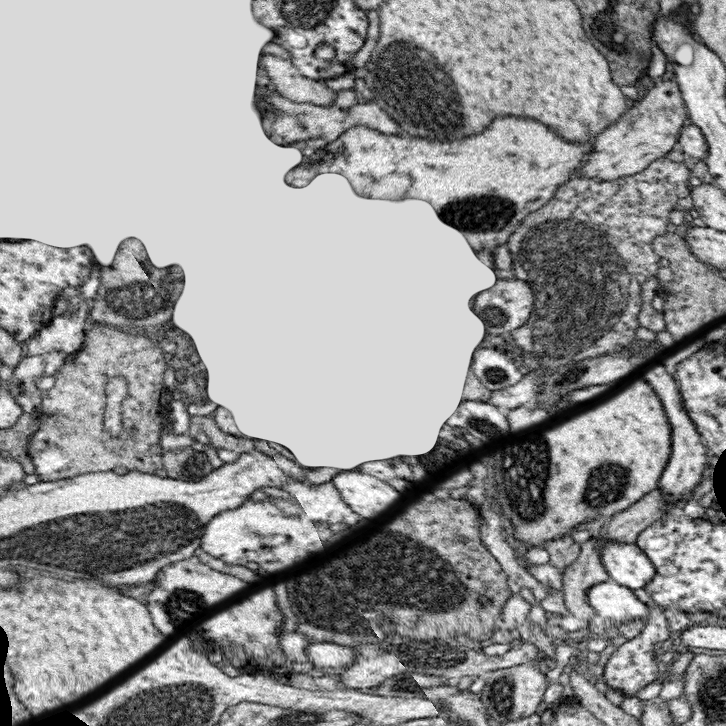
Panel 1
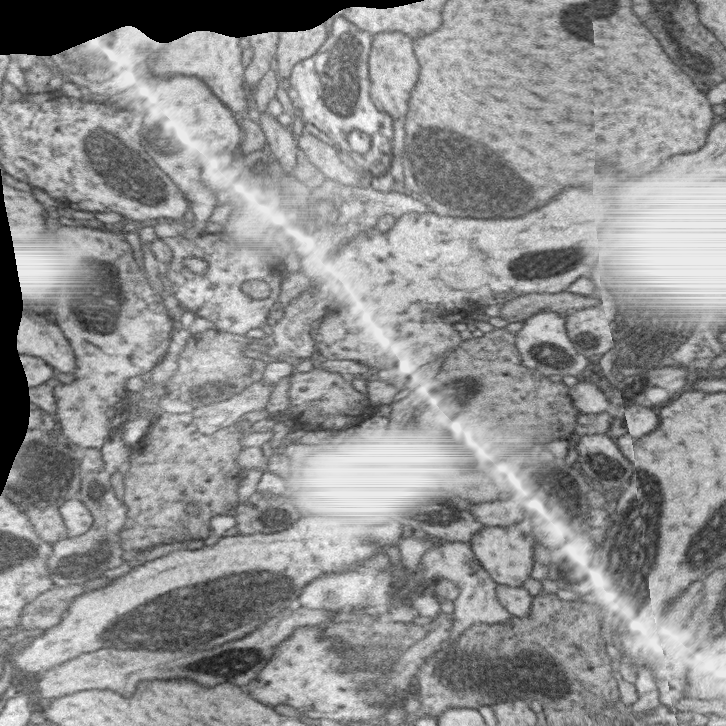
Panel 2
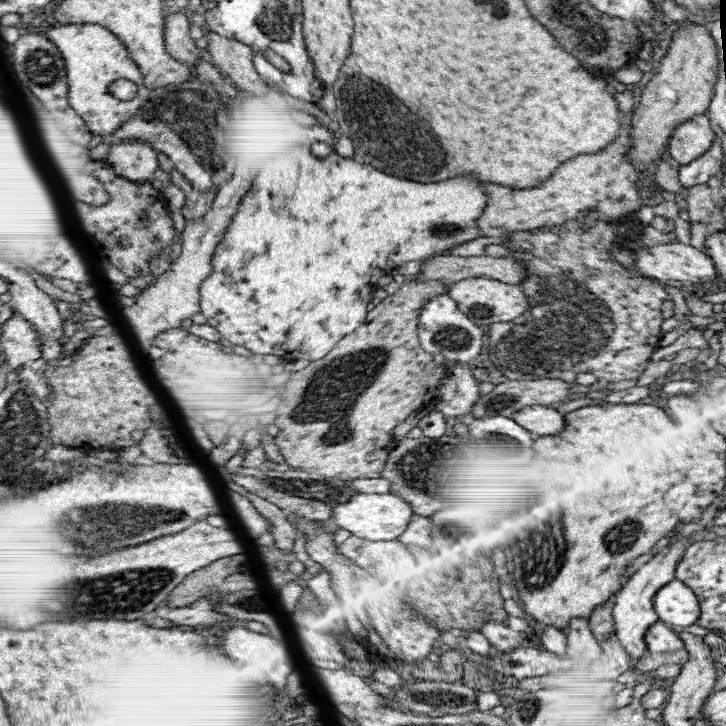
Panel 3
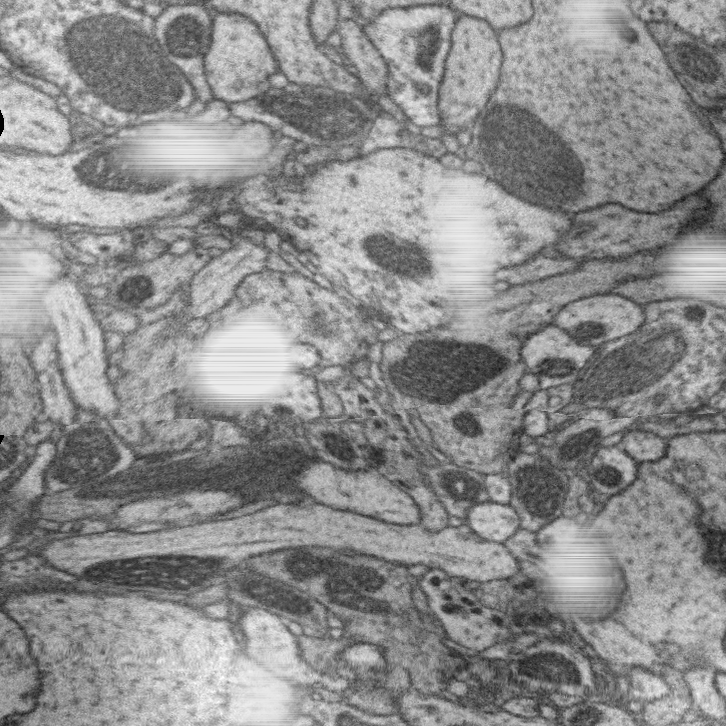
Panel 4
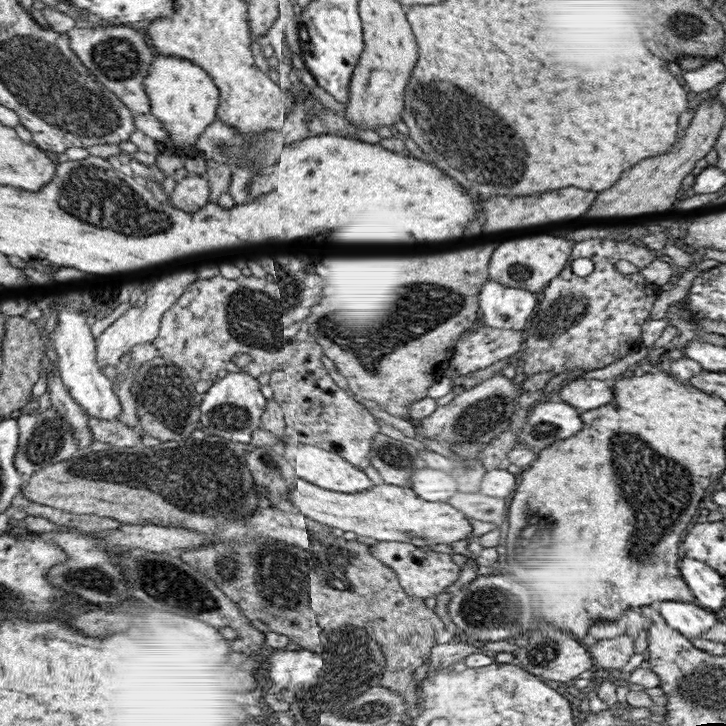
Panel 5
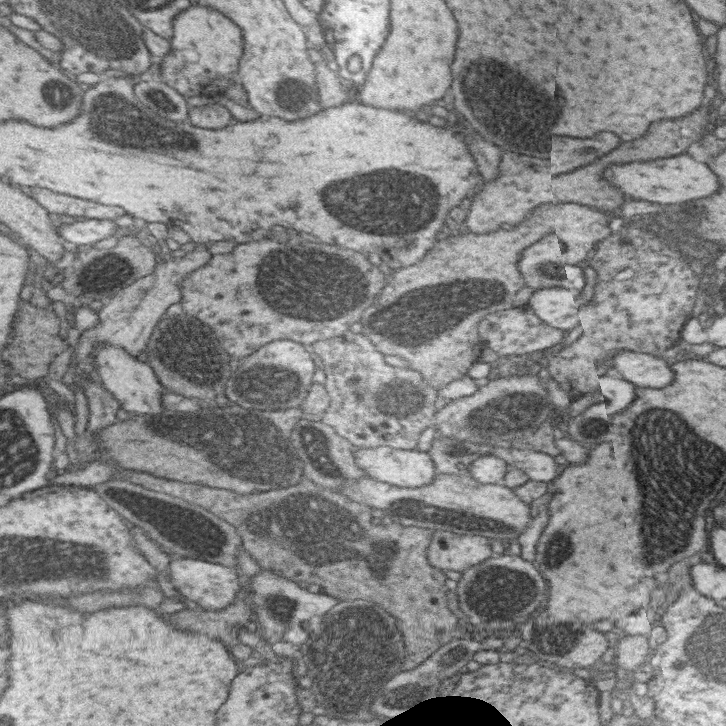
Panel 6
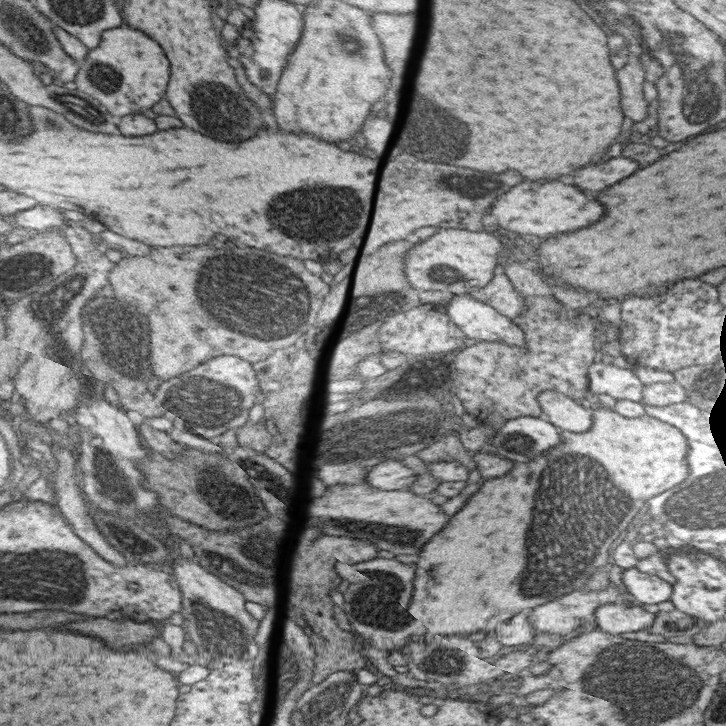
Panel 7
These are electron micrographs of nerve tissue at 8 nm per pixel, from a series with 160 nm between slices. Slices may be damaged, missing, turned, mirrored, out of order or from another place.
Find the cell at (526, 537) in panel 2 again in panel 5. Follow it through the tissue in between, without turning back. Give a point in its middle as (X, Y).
(433, 486)

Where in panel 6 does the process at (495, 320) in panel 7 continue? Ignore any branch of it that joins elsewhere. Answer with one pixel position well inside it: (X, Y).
(560, 308)

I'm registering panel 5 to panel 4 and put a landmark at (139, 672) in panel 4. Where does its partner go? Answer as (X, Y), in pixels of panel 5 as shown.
(75, 691)

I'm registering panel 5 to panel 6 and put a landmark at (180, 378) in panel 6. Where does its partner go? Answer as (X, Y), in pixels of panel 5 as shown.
(155, 414)

